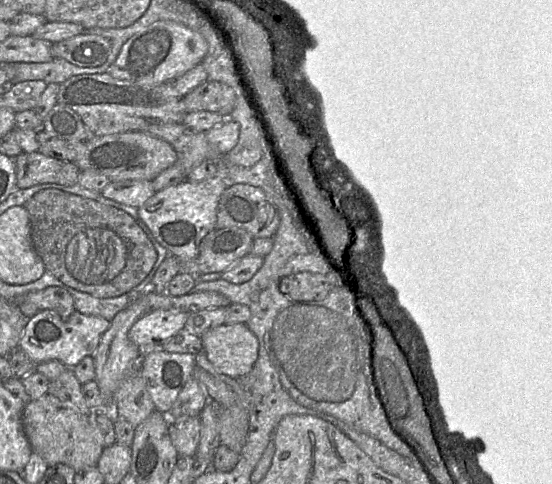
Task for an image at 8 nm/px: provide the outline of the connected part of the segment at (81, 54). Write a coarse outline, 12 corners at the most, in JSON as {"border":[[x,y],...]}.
{"border":[[79,34],[51,44],[53,58],[80,67],[106,62],[110,42]]}

